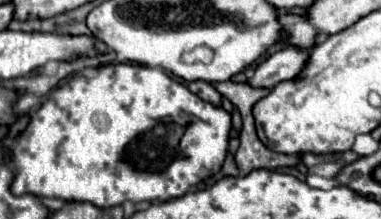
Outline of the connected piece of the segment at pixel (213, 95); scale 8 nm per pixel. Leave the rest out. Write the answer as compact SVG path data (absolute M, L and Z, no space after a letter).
M192 81L192 83L188 83L188 89L192 93L196 93L198 97L202 97L204 101L212 103L212 105L218 105L218 107L222 105L222 95L210 83L206 83L206 81Z

